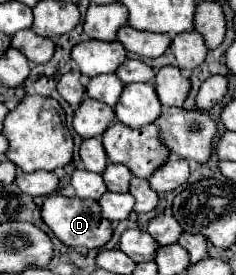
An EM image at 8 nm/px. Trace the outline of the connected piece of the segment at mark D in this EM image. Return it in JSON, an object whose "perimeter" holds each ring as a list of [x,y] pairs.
{"perimeter":[[[49,195],[41,207],[41,219],[45,221],[45,225],[53,231],[53,235],[69,245],[69,247],[85,247],[85,249],[99,249],[103,247],[111,235],[113,235],[113,227],[111,221],[103,219],[99,215],[99,205],[97,201],[91,199],[79,199],[79,197],[61,197],[61,195]]]}

